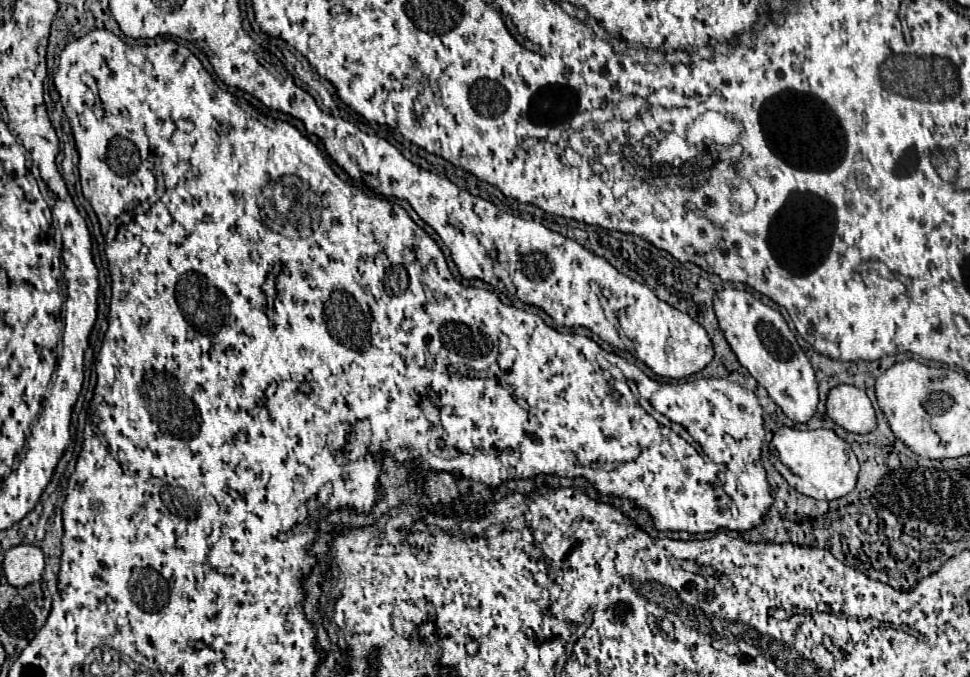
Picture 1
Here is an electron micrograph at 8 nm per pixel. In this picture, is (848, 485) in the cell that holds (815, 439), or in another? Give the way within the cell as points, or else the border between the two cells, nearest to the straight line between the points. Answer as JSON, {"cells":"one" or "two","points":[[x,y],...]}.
{"cells":"one","points":[[842,489]]}

